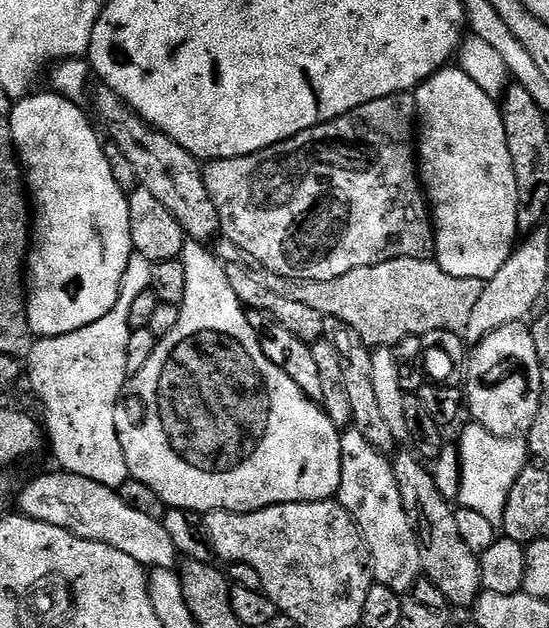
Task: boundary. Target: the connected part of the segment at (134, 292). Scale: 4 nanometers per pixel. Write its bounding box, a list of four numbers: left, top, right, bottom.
[25,254,152,490]

